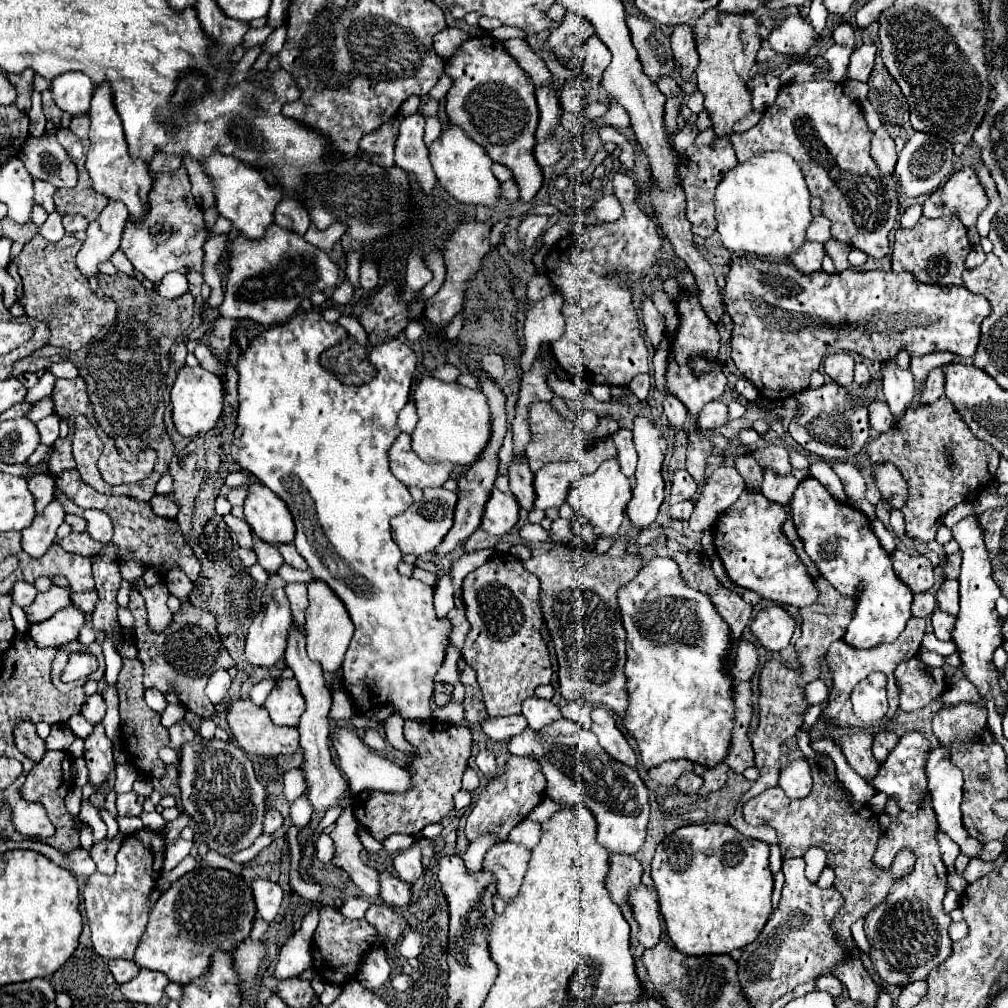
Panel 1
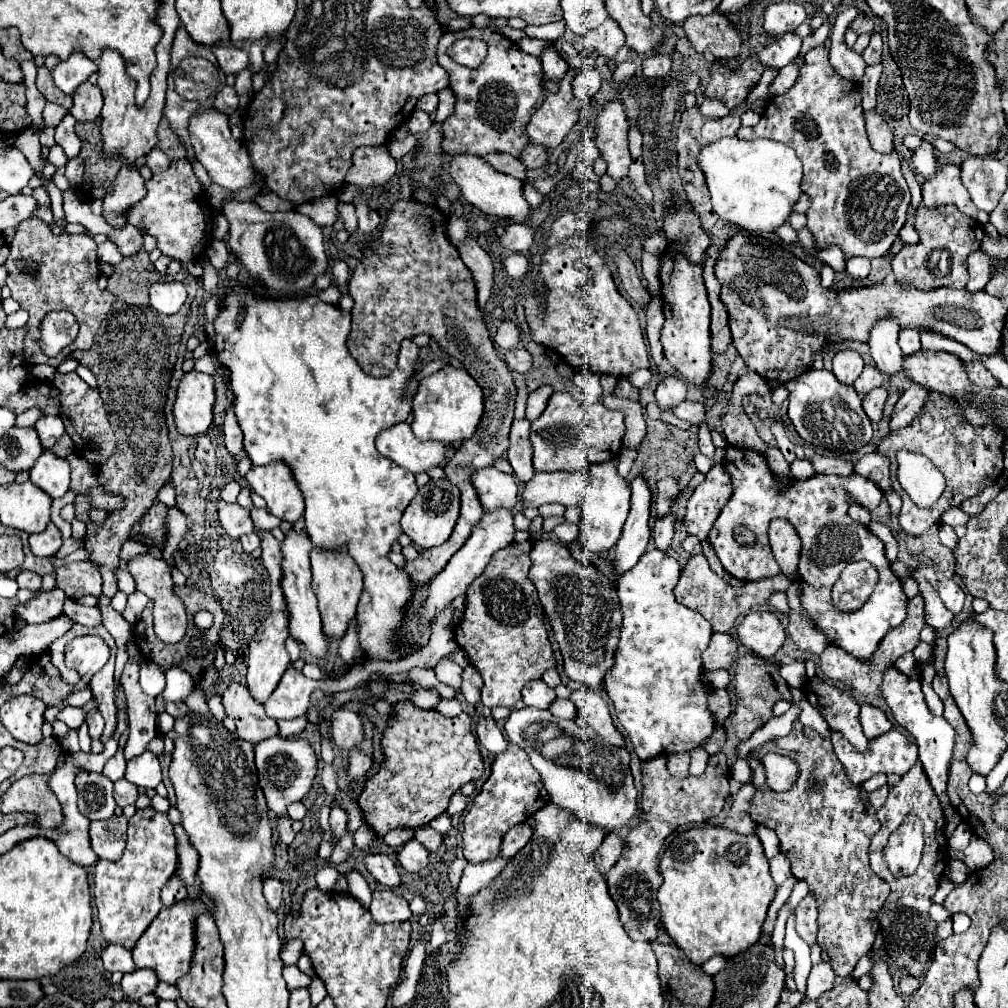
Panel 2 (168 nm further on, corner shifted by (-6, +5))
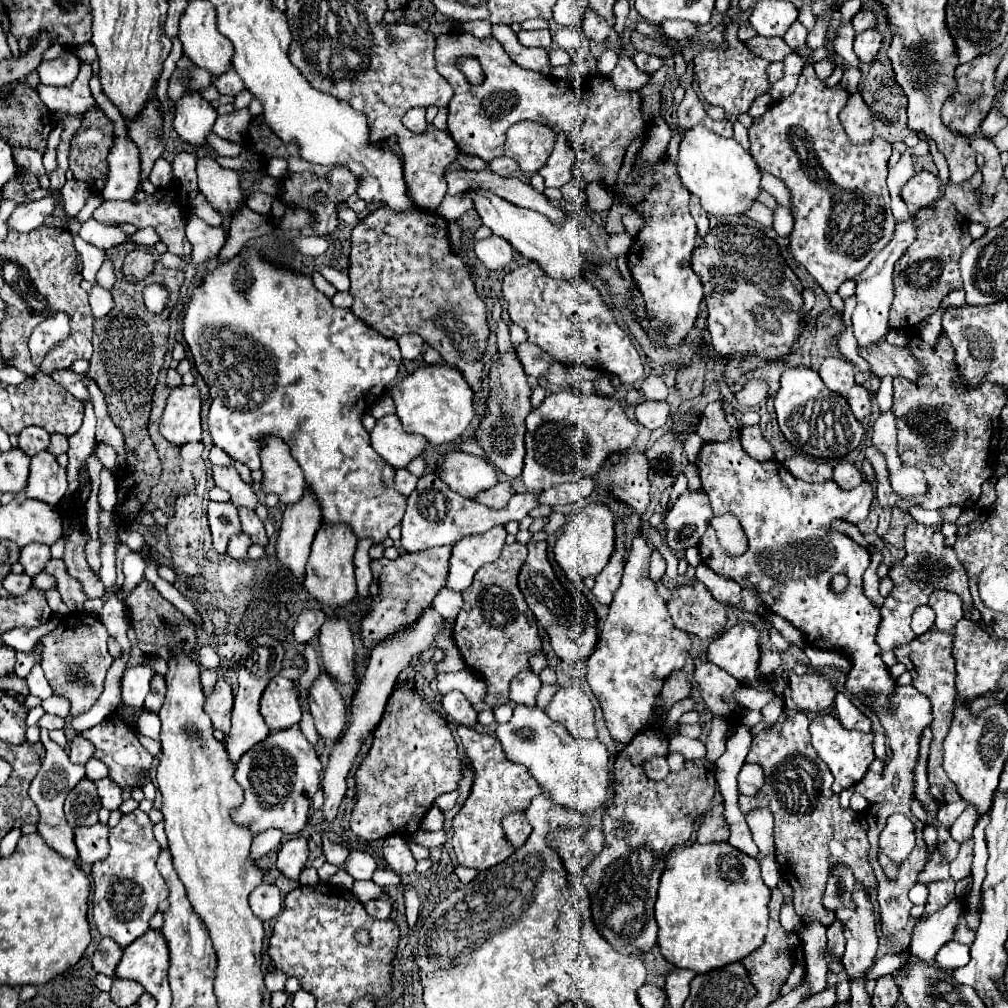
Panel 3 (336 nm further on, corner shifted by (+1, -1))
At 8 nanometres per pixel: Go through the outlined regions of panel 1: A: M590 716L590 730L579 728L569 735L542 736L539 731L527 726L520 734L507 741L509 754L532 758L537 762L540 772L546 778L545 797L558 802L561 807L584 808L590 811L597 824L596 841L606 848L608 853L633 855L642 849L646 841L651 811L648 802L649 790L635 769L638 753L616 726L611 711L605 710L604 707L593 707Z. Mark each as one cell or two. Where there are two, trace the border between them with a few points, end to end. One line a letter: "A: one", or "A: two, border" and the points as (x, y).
A: two, border (589, 730), (595, 735), (599, 745), (606, 752), (615, 759), (634, 768)

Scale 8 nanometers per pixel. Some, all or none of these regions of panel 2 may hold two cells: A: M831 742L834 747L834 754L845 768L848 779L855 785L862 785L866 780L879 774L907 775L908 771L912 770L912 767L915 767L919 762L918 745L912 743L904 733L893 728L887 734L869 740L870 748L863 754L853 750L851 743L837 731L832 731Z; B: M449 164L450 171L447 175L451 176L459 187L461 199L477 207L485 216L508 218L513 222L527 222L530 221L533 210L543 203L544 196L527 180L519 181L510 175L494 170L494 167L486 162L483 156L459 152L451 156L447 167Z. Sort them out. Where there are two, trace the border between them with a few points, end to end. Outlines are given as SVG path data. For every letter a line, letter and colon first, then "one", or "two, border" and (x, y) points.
A: one
B: two, border (523, 182), (523, 196), (532, 210)

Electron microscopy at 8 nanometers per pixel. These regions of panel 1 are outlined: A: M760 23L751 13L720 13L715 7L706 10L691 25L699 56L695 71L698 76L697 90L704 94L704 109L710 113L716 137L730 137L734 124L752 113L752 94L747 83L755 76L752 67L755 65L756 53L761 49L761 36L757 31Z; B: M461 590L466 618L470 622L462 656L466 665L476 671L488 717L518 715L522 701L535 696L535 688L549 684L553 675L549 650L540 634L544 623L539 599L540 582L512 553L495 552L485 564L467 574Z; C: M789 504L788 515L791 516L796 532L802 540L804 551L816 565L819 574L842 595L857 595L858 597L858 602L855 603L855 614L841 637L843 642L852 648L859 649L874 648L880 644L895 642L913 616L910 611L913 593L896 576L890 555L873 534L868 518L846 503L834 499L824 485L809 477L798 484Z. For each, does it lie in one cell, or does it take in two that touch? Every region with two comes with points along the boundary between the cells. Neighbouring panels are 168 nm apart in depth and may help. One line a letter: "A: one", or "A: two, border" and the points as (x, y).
A: one
B: one
C: one

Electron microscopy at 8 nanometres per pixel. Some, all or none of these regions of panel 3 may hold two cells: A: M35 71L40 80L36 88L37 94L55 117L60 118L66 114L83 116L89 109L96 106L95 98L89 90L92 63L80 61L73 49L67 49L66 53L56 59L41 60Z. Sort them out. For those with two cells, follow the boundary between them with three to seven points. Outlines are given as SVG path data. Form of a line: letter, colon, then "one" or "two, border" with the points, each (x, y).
A: two, border (80, 61), (78, 73), (68, 84), (54, 86), (40, 82)

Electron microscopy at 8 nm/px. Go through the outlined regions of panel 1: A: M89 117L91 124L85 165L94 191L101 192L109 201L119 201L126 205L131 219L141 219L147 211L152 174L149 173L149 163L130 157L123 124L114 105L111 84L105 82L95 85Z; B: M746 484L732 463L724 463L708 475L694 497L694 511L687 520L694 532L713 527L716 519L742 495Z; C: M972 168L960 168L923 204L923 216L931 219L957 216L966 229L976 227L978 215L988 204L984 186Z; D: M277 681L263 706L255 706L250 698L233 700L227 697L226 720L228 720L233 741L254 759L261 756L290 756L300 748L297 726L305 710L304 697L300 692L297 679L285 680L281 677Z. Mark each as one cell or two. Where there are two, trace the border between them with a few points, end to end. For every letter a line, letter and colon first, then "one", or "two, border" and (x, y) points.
A: one
B: one
C: one
D: two, border (263, 706), (269, 717), (278, 725), (296, 727)

